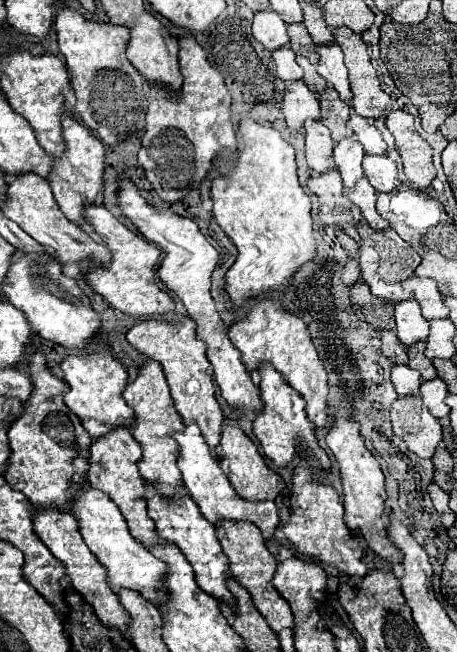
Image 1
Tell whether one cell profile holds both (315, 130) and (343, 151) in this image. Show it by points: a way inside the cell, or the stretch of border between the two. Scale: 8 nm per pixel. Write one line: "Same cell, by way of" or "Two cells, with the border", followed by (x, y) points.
Two cells, with the border (335, 143), (333, 155), (337, 169)

